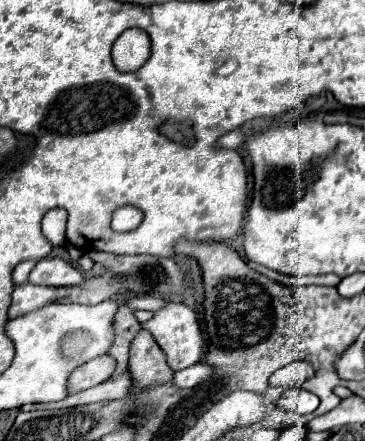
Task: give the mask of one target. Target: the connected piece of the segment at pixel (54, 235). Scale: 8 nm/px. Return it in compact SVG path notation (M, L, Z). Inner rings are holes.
M56 208L56 210L50 210L50 212L44 216L44 220L42 220L42 232L44 232L44 236L46 236L54 246L62 246L62 244L66 242L66 238L64 238L66 218L68 218L66 210Z

